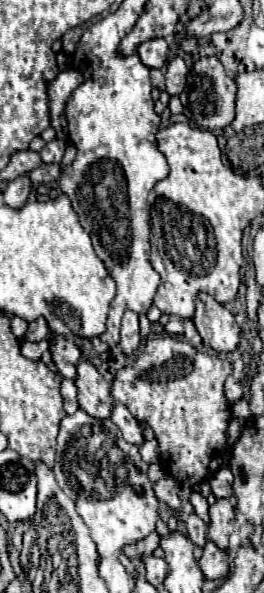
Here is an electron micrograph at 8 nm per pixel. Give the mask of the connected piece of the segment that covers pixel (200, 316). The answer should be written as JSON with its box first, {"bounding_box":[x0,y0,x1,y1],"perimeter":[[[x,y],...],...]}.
{"bounding_box":[194,294,240,352],"perimeter":[[[198,294],[194,324],[204,344],[216,352],[234,352],[240,342],[240,326],[234,314],[218,304],[210,294]]]}

